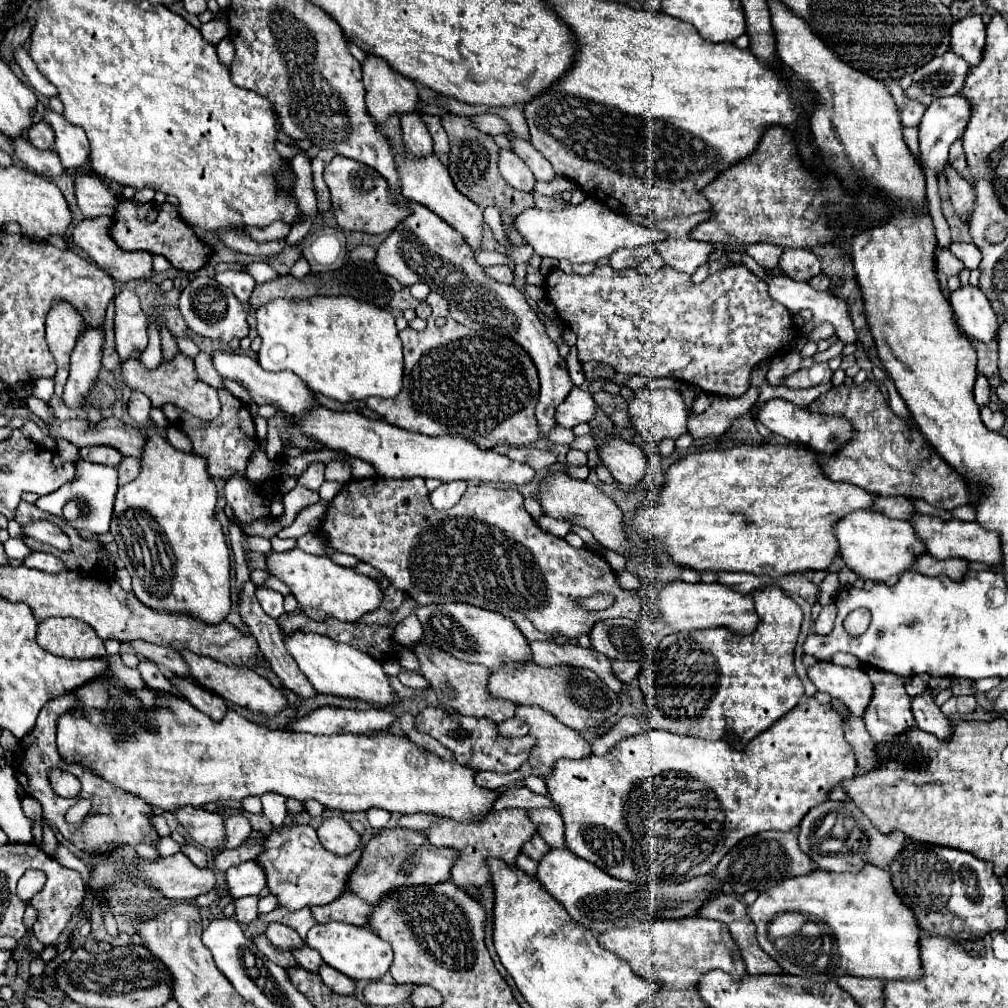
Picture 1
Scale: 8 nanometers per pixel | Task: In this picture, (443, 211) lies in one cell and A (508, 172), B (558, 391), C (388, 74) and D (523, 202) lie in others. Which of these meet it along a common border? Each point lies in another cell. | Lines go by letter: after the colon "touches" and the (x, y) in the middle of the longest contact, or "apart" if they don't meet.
A: apart
B: touches (441, 220)
C: touches (389, 116)
D: touches (461, 192)

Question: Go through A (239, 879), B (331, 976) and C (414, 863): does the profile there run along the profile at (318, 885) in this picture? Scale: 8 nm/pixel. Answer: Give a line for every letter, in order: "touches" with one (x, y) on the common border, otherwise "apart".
A: touches (263, 870)
B: apart
C: touches (354, 868)

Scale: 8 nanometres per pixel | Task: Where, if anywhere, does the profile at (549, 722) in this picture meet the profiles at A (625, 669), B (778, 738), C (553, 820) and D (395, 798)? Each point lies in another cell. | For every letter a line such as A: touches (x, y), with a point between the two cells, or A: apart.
A: apart
B: touches (567, 759)
C: apart
D: touches (481, 785)

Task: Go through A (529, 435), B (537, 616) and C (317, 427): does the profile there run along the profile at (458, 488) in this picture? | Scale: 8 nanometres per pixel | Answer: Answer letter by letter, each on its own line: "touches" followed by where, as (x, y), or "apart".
A: apart
B: touches (451, 507)
C: touches (455, 480)

